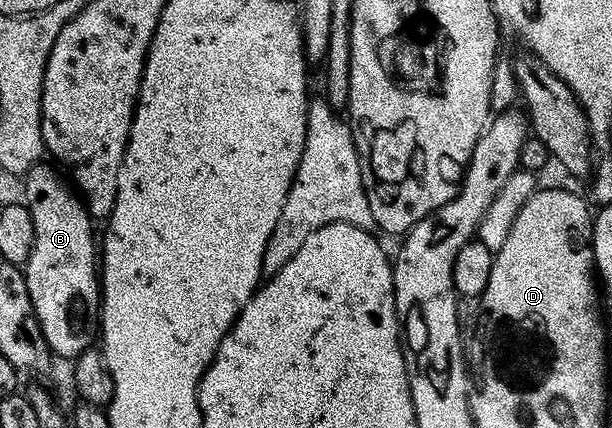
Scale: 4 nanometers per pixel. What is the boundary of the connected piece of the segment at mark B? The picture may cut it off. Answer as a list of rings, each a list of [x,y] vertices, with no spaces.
[[[40,162],[27,171],[22,181],[23,188],[27,191],[25,203],[31,211],[35,235],[33,250],[25,265],[25,275],[29,298],[33,302],[35,317],[41,326],[45,342],[56,357],[64,356],[67,362],[71,362],[96,343],[97,329],[101,324],[101,280],[97,275],[97,236],[95,240],[94,234],[91,233],[91,215],[82,199],[69,187],[68,181],[60,176],[47,165],[47,162]]]

